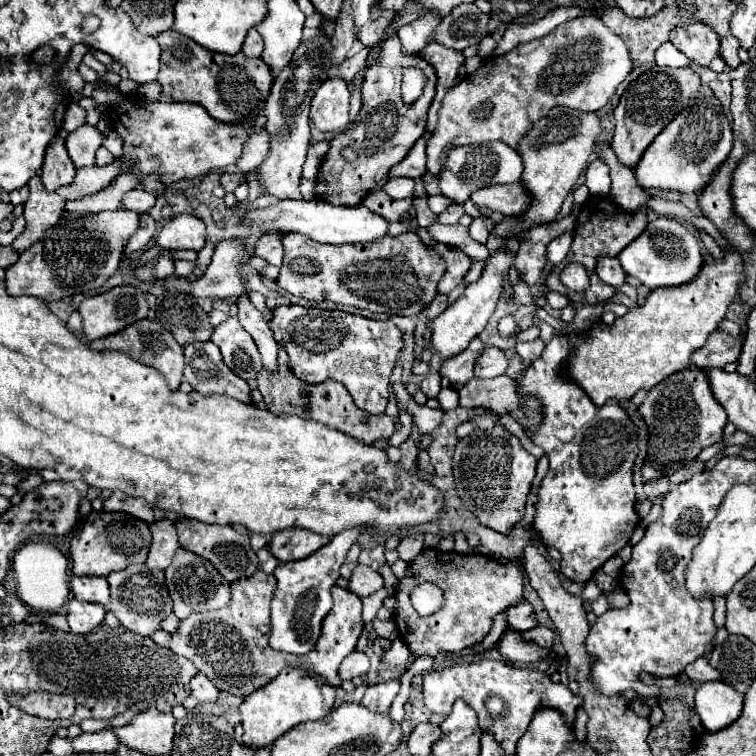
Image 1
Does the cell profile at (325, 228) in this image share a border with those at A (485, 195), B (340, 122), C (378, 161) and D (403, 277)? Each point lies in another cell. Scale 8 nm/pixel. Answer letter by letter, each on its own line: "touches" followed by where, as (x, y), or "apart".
A: apart
B: apart
C: touches (339, 204)
D: touches (333, 243)

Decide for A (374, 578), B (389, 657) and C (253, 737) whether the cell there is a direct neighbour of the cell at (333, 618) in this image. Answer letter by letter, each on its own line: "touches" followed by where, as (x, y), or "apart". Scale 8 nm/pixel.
A: touches (353, 592)
B: apart
C: touches (306, 669)

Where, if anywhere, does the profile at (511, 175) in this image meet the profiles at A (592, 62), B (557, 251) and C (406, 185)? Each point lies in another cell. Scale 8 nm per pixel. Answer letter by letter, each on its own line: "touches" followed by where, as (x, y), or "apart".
A: touches (474, 143)
B: apart
C: apart

